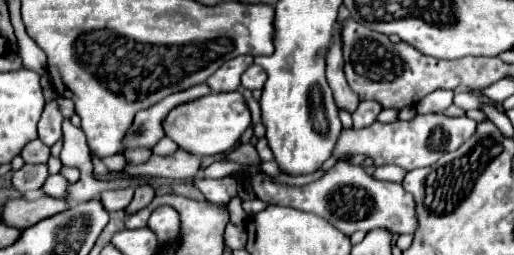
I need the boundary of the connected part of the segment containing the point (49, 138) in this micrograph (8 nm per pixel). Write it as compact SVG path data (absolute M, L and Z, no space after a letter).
M50 102L44 106L42 118L38 122L38 138L46 144L46 146L54 146L58 140L62 140L62 114L58 110L56 102Z

